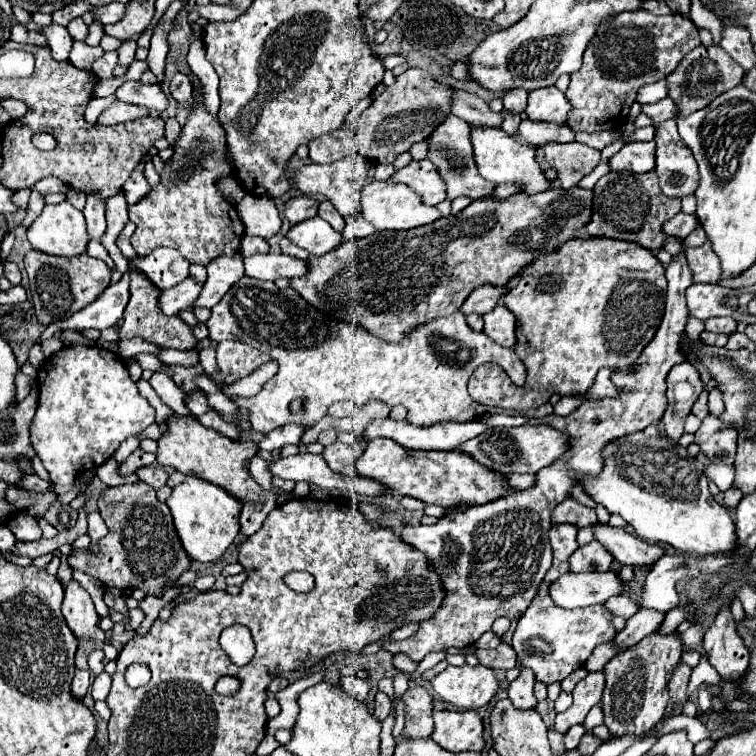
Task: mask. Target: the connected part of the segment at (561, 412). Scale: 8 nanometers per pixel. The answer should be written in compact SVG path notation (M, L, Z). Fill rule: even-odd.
M565 396L565 398L561 398L561 400L553 406L553 412L555 412L557 416L567 416L567 414L571 414L581 402L585 402L583 396Z

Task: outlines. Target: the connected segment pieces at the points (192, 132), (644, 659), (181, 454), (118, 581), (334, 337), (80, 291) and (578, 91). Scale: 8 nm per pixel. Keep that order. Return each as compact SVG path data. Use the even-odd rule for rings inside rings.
M187 72L187 76L195 86L195 102L173 144L173 156L159 174L159 184L151 188L143 200L129 206L129 218L137 226L131 236L131 246L139 256L145 256L145 248L167 246L178 250L190 264L207 266L213 258L239 252L243 222L237 214L237 206L217 188L221 178L233 174L233 168L225 158L225 130L221 122L205 110L201 80L193 72Z
M655 632L605 664L605 692L601 702L605 712L605 726L609 728L611 738L643 736L657 726L669 702L667 682L671 670L681 660L681 646L683 644L677 632L669 636Z
M173 416L163 426L163 436L159 440L159 450L157 450L157 462L161 466L175 468L187 476L195 474L197 478L203 478L205 482L211 482L211 484L227 490L227 494L231 494L233 498L241 500L243 502L241 516L239 516L241 534L251 536L261 528L267 514L277 506L275 492L261 488L249 474L249 460L257 452L259 452L259 448L251 440L235 442L235 440L225 438L223 434L217 434L213 428L201 426L195 418Z
M143 482L111 486L99 496L97 504L99 514L109 528L109 534L99 540L101 556L89 554L87 550L73 552L67 558L71 568L87 572L101 580L103 586L119 590L141 588L147 594L157 594L165 584L177 580L189 568L191 560L175 534L171 512L155 498L153 486Z
M243 276L231 290L223 296L223 300L213 306L213 314L207 320L209 338L213 342L223 340L241 340L261 352L267 352L273 360L277 360L277 374L265 382L263 390L253 398L230 397L238 406L245 406L251 412L251 426L259 434L267 434L279 426L299 422L313 426L325 414L333 402L351 402L355 406L363 406L369 400L381 400L389 408L401 404L409 410L411 422L417 426L433 426L443 420L467 422L471 418L483 416L489 408L475 402L467 394L467 380L479 364L495 362L499 364L514 384L523 386L526 379L526 368L519 362L519 356L511 348L503 348L487 338L483 332L475 332L465 322L463 312L455 312L447 318L435 318L435 322L427 322L427 326L419 326L419 330L411 330L403 342L383 342L367 330L359 326L351 326L351 322L331 320L327 314L313 308L305 302L293 288L277 288L273 282L253 280ZM301 400L303 406L299 412L291 412L291 402Z
M31 250L25 256L25 270L29 276L29 292L31 292L35 316L41 324L51 324L69 318L77 310L95 302L111 282L109 266L103 260L91 258L87 254L73 258L59 258Z
M647 10L617 14L613 22L607 22L607 26L601 26L595 32L591 46L587 46L583 54L583 66L571 74L571 84L565 96L573 110L567 116L567 124L573 132L589 134L621 128L605 124L627 120L637 90L671 74L683 56L699 44L699 30L687 16L655 16Z

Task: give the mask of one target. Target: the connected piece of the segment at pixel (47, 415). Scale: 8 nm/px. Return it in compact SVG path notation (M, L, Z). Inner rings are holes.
M75 344L61 348L41 364L37 372L37 384L39 384L39 406L33 424L29 428L31 444L37 450L37 456L41 458L53 484L71 486L73 480L79 476L79 472L95 470L113 456L113 452L125 438L145 430L155 422L155 410L139 394L137 384L131 382L123 360L111 350L105 348L99 350L99 346L89 348Z

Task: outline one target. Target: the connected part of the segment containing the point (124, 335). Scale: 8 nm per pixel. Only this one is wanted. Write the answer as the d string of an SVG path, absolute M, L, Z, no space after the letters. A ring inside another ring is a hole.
M131 272L131 300L125 308L123 316L123 326L119 330L121 340L131 340L131 338L143 338L145 342L157 344L161 348L175 348L175 350L193 350L197 340L193 336L193 330L179 318L179 316L163 316L157 308L157 296L159 290L143 276Z

